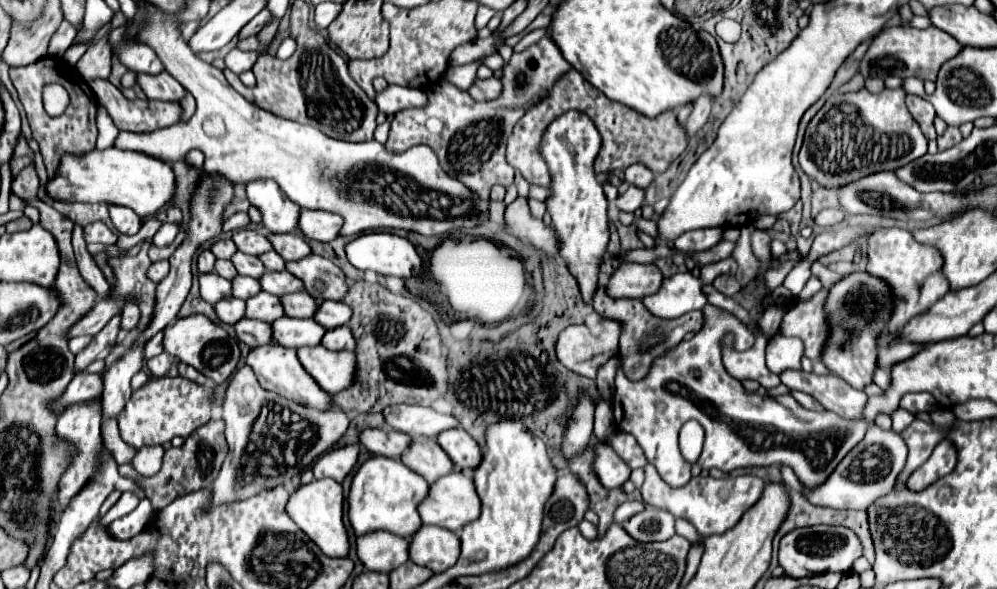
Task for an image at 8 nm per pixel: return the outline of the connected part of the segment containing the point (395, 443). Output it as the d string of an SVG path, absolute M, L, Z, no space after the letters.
M366 429L364 433L360 433L360 441L370 453L392 459L400 459L412 443L410 435L392 429Z

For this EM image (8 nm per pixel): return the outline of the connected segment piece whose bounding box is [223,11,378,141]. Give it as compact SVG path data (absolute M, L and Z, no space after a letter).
M294 11L290 25L300 25L290 29L298 41L298 49L292 59L285 61L270 54L260 55L256 61L256 87L246 87L239 76L230 70L223 73L230 85L248 101L258 107L276 113L278 117L306 123L322 129L324 135L342 141L370 141L376 129L376 103L360 91L360 87L348 75L348 61L332 51L322 37L308 25L310 11Z

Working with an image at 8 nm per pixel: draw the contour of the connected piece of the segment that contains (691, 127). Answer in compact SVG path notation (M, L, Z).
M700 97L700 99L696 99L692 113L690 113L688 121L684 123L684 129L686 129L688 137L696 135L698 129L704 127L704 123L706 123L708 117L710 117L710 107L712 107L712 99L708 99L708 97Z

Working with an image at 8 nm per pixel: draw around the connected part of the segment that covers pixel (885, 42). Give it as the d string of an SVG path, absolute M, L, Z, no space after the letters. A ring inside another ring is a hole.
M886 27L880 33L876 33L876 37L872 39L868 51L864 53L860 65L858 65L858 73L864 75L864 79L868 77L880 77L886 79L888 75L898 75L902 79L906 77L918 77L922 81L934 81L936 79L936 71L940 69L940 63L944 63L944 59L950 59L952 55L956 55L956 51L960 51L960 43L948 35L946 31L940 31L936 27L928 27L928 29L914 29L914 27Z

